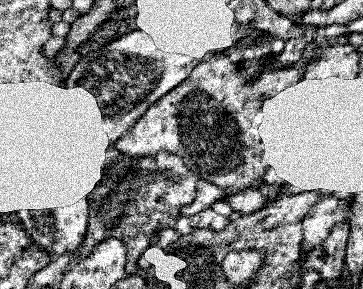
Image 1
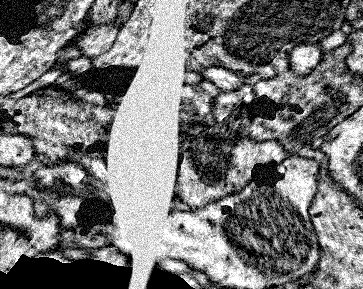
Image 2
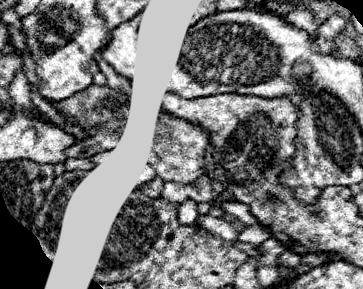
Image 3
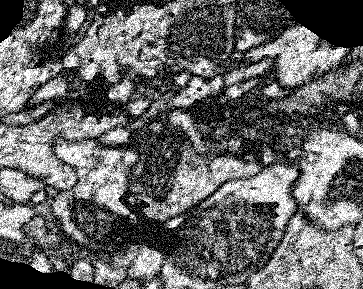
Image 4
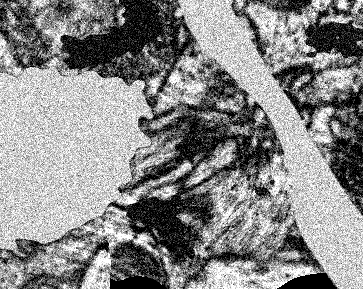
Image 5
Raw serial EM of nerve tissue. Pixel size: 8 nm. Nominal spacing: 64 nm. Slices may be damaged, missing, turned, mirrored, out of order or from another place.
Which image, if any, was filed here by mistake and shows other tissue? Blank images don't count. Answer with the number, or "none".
none

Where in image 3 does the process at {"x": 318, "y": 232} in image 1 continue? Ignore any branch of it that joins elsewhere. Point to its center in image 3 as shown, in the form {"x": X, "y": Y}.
{"x": 245, "y": 283}

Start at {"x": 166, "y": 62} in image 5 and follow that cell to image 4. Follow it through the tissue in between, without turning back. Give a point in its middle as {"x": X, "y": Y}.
{"x": 216, "y": 241}

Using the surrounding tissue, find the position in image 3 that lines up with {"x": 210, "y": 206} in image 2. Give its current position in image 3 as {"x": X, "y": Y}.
{"x": 278, "y": 95}

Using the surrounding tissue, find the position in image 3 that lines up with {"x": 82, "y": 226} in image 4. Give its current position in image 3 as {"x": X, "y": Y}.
{"x": 349, "y": 140}

